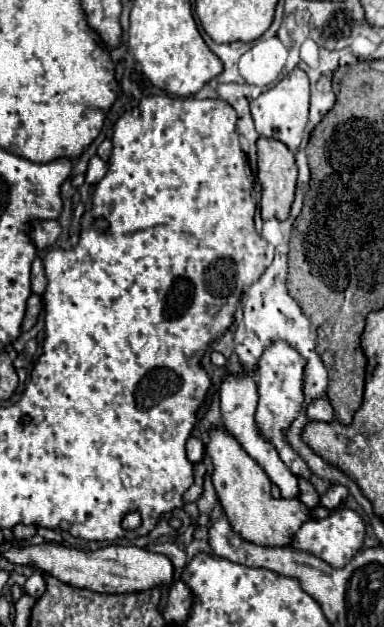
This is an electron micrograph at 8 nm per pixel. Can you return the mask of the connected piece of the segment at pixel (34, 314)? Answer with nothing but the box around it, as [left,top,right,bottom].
[23,294,42,331]

